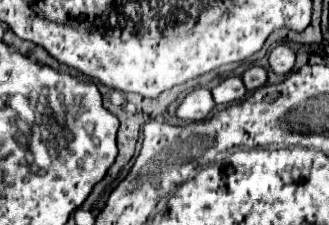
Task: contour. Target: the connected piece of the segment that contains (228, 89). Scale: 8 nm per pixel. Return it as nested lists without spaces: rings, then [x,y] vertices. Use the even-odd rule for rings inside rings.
[[[238,76],[226,78],[216,88],[212,88],[212,98],[214,98],[216,104],[236,102],[236,100],[244,98],[244,94],[246,94],[246,88],[244,88],[244,84],[242,84],[242,80]]]

